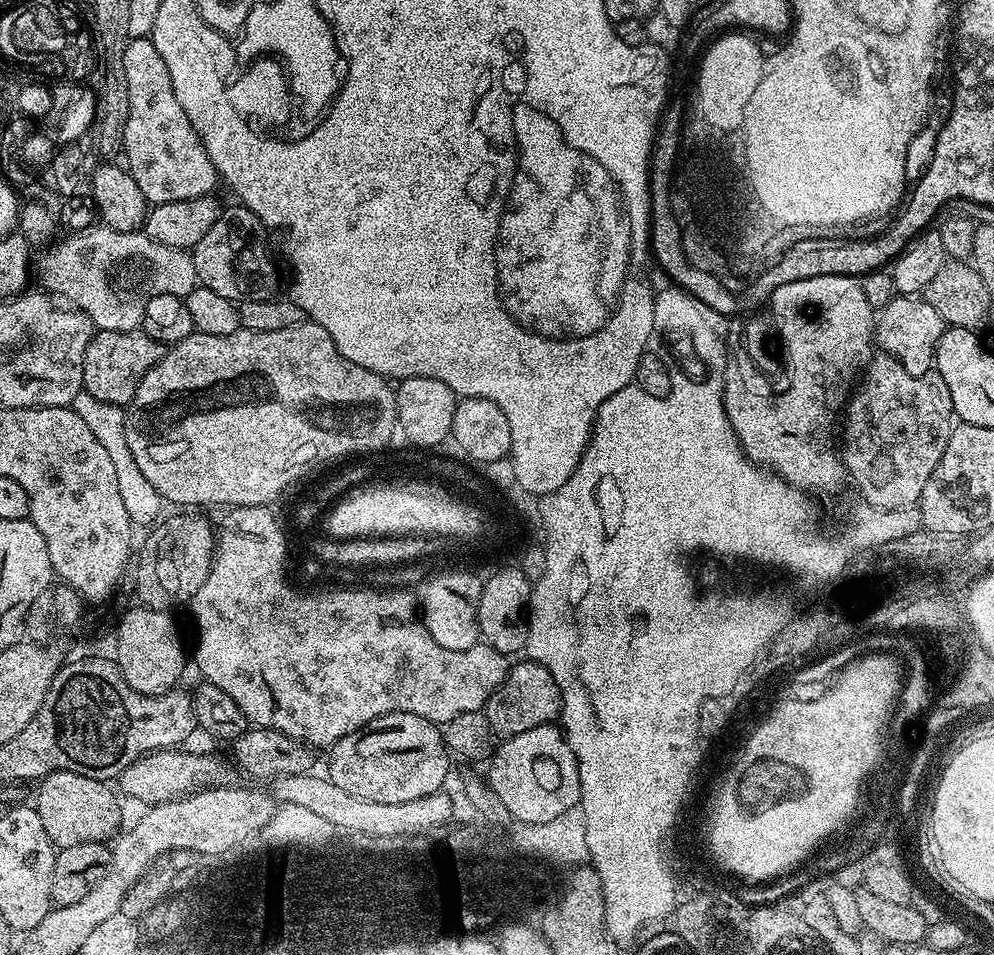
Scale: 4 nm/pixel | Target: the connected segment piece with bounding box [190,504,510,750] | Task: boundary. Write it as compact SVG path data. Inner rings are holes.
M259 504L228 508L225 511L226 514L221 518L220 524L218 522L218 539L209 577L190 601L192 620L196 623L196 664L204 675L201 677L207 683L218 686L218 690L226 690L226 694L230 694L230 698L238 702L238 710L242 710L249 725L273 728L290 738L300 740L313 750L328 750L339 740L346 738L346 734L361 731L367 728L370 722L391 712L409 712L433 722L443 722L450 718L458 718L458 714L483 709L490 694L494 694L494 690L498 690L498 686L502 686L502 682L508 676L510 660L505 653L494 650L483 642L470 646L470 650L446 650L446 646L438 646L438 642L434 642L434 638L430 638L426 630L418 611L417 597L415 600L408 592L379 592L376 588L332 588L329 592L316 592L320 590L301 590L291 580L292 585L288 581L288 568L284 565L284 559L288 556L288 540L284 537L283 526L276 521L272 510L271 507Z

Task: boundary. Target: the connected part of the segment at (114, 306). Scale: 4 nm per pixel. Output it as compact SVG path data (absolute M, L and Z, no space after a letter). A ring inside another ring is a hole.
M89 226L66 236L68 237L65 240L57 239L51 247L41 251L44 252L41 256L39 253L34 264L35 275L40 275L41 282L45 284L43 287L49 293L57 297L65 296L69 305L87 314L88 319L99 331L137 331L144 323L144 304L149 298L158 294L186 297L198 287L191 255L185 249L162 246L154 242L144 235L143 231L119 232L103 226Z

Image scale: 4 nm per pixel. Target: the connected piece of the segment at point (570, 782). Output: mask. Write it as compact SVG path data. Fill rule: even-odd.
M555 723L534 726L534 730L526 730L526 734L507 737L504 744L495 749L487 765L487 784L493 788L506 806L513 821L521 820L524 826L534 823L548 823L550 818L563 814L566 810L580 803L580 779L578 778L578 762L570 750L568 740L563 731Z

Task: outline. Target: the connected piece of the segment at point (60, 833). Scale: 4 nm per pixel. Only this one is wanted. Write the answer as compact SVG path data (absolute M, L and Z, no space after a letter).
M51 772L39 781L37 788L40 789L36 792L34 807L38 818L42 818L42 827L46 829L50 842L57 849L82 846L86 842L103 844L117 835L121 827L121 797L115 791L112 793L105 781L86 778L86 774Z

